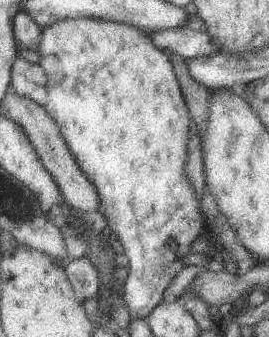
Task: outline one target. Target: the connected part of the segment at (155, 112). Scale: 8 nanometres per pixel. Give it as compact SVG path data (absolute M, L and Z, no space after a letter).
M64 17L58 19L50 25L40 27L38 33L38 43L36 43L36 53L38 53L38 67L42 69L44 77L46 77L46 101L44 101L44 111L48 113L48 117L56 123L70 155L74 157L74 161L78 163L78 169L84 171L84 175L88 177L88 181L94 185L98 199L100 199L100 207L98 213L102 213L106 217L110 235L114 239L114 243L118 245L120 253L128 257L128 277L122 285L122 303L124 309L130 313L132 319L146 319L150 315L150 311L164 301L164 291L168 289L170 279L184 269L178 261L178 257L188 257L188 247L190 243L194 243L198 239L198 233L202 231L202 209L200 209L200 197L194 195L192 187L186 181L184 175L184 145L186 145L186 131L188 131L188 107L186 107L186 99L182 97L178 79L172 71L172 65L168 61L168 55L162 53L154 43L152 43L152 35L146 33L144 29L138 27L128 27L124 23L112 23L112 21L104 21L104 19L96 19L96 17Z

